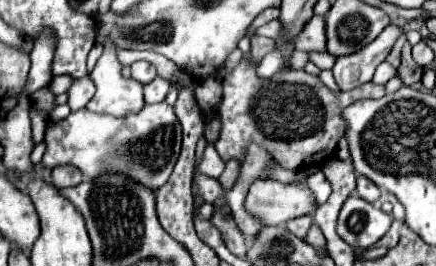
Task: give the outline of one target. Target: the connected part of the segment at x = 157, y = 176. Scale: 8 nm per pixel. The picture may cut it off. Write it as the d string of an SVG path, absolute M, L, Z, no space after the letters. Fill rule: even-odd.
M165 101L155 105L145 105L139 113L129 113L127 117L111 117L111 115L97 115L89 109L79 109L71 113L63 121L49 121L45 129L45 157L41 159L41 165L47 169L55 169L59 165L73 165L77 167L85 177L97 179L101 175L109 173L121 173L127 179L155 191L161 185L167 183L173 165L181 151L181 123L177 121L177 115L173 107L169 107Z

